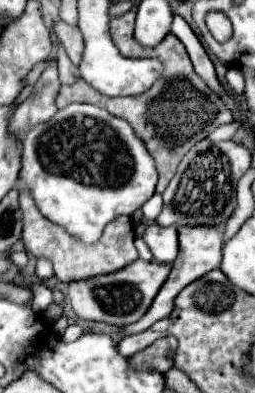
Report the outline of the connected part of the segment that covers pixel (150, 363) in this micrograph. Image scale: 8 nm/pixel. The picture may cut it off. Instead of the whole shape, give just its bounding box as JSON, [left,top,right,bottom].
[131,336,177,374]

